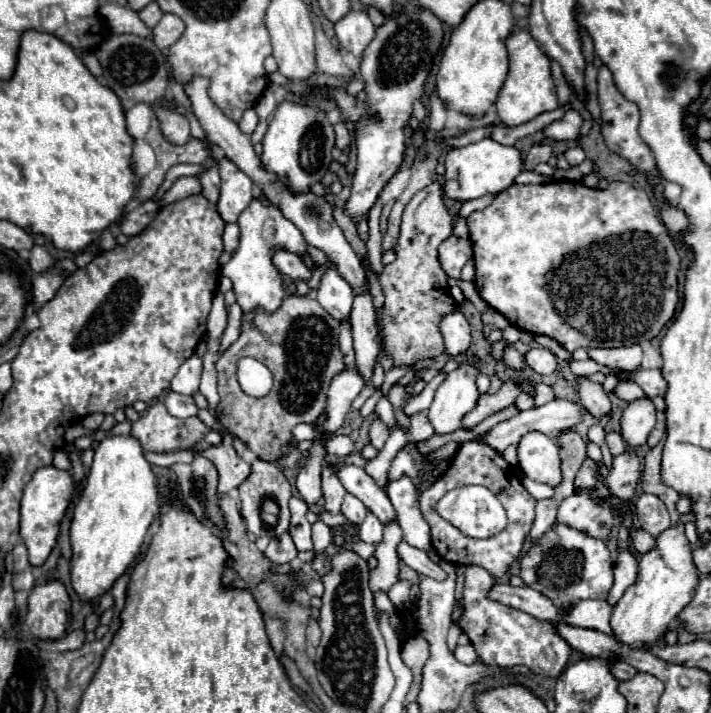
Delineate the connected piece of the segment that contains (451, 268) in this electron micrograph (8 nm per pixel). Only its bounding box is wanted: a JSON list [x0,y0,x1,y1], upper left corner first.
[439,236,473,278]

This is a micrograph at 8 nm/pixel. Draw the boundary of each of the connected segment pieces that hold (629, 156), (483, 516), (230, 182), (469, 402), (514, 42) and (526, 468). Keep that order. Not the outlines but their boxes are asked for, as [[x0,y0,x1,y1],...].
[[597,66,657,172],[437,486,507,538],[217,158,253,222],[429,358,479,434],[495,30,559,126],[517,432,561,486]]

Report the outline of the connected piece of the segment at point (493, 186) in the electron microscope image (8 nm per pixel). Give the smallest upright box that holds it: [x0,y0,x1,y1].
[443,138,523,200]

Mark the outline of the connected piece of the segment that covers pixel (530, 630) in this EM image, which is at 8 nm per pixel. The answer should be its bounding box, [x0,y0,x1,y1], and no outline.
[461,566,573,678]

